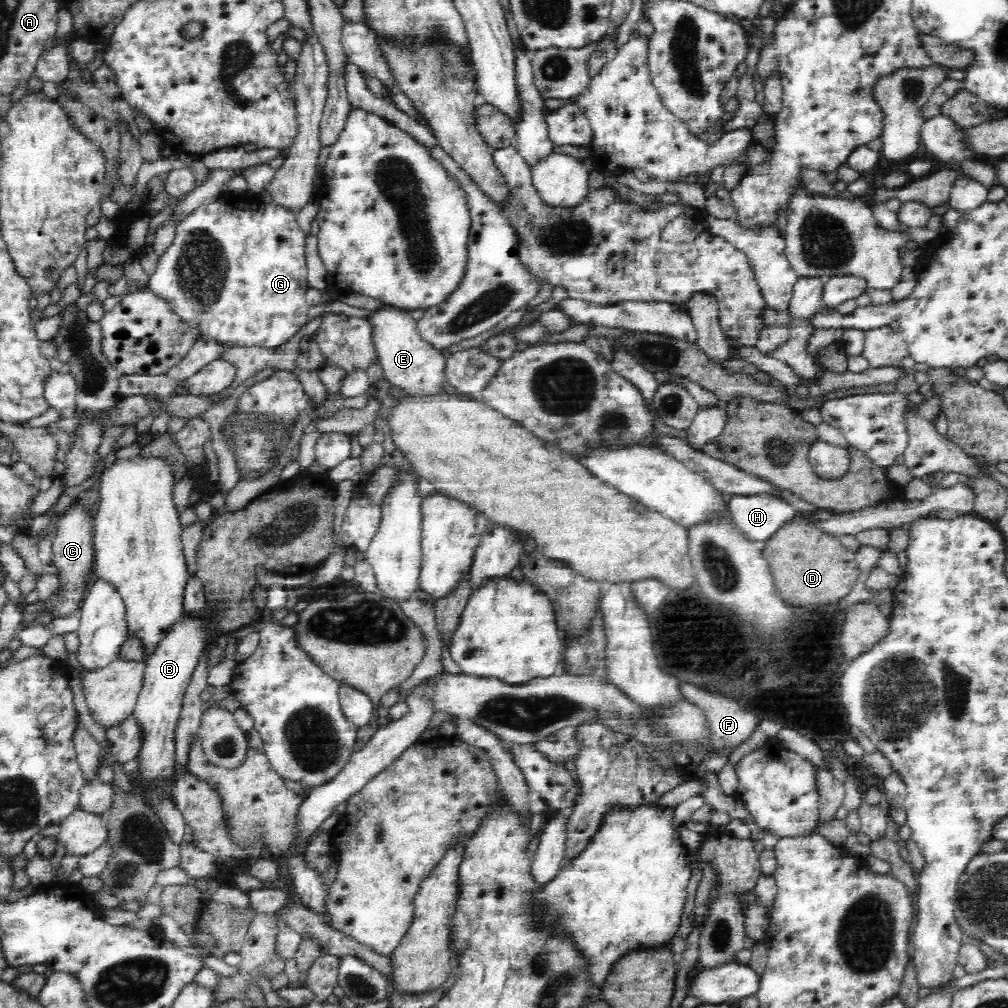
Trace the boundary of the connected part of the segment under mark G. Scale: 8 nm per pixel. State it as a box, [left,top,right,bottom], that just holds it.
[147,193,309,349]

